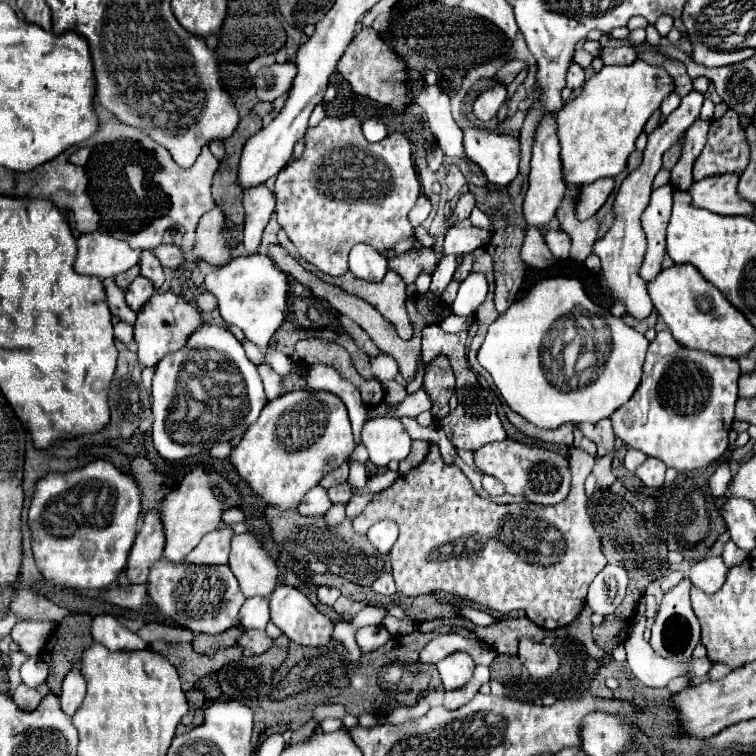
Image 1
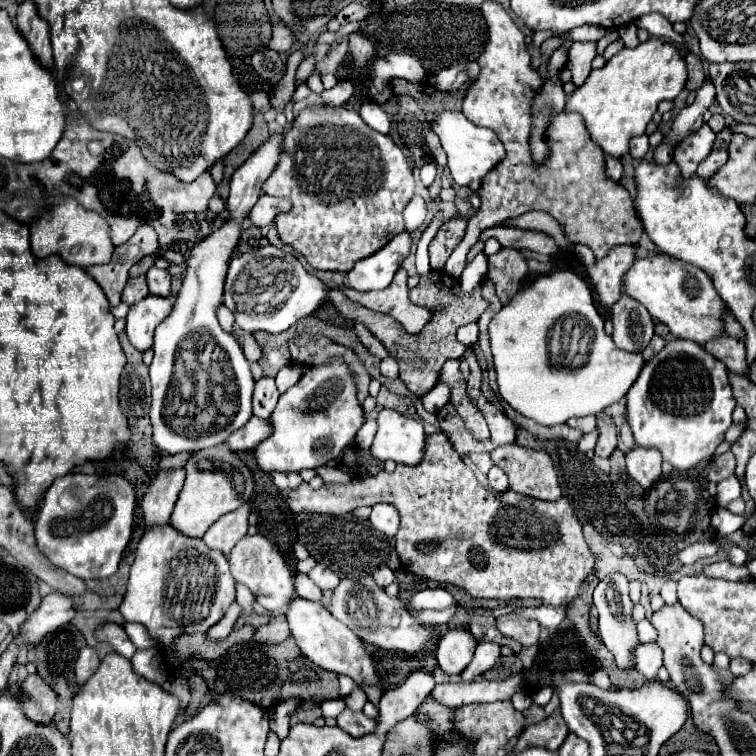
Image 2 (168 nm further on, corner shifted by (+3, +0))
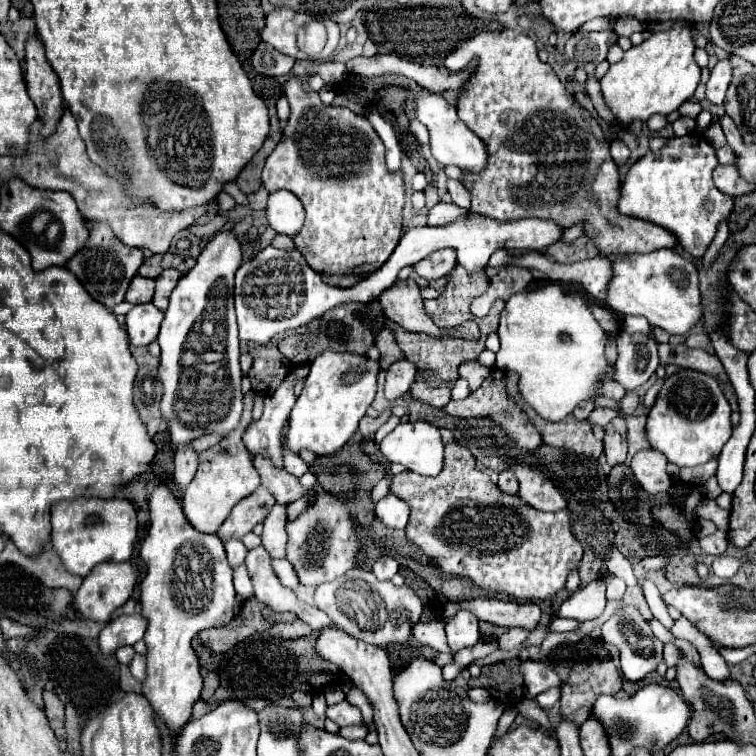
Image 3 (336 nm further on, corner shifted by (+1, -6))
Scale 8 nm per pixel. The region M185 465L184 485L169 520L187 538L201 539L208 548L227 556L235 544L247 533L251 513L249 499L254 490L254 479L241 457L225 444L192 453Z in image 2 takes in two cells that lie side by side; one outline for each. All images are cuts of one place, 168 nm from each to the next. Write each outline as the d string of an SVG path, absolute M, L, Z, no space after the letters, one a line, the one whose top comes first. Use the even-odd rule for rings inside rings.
M225 444L192 453L185 465L184 485L169 520L187 538L202 539L208 528L221 516L249 503L254 490L254 479L241 457Z
M246 503L237 510L224 514L208 528L201 540L208 545L208 548L218 550L227 556L235 544L246 535L250 513L251 505Z

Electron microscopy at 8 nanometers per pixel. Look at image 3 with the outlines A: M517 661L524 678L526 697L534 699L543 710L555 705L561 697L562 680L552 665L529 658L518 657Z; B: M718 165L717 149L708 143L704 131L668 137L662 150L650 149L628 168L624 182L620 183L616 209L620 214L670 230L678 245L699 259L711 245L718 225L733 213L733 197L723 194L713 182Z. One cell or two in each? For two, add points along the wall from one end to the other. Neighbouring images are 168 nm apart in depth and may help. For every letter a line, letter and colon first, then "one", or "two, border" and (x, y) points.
A: two, border (559, 689), (556, 686), (549, 687), (538, 693), (534, 698)
B: one

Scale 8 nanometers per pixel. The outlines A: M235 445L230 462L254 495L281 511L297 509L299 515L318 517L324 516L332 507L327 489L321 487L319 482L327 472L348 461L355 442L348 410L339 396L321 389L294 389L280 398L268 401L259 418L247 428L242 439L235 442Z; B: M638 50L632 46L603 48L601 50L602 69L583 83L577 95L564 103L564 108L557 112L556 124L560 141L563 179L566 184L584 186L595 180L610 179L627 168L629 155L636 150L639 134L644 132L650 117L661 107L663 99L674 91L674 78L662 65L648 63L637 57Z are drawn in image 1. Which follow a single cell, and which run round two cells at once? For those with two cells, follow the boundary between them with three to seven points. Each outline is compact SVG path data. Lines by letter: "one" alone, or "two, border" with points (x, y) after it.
A: two, border (318, 485), (314, 485), (304, 494), (299, 500), (297, 508)
B: two, border (636, 56), (631, 63), (604, 65)

